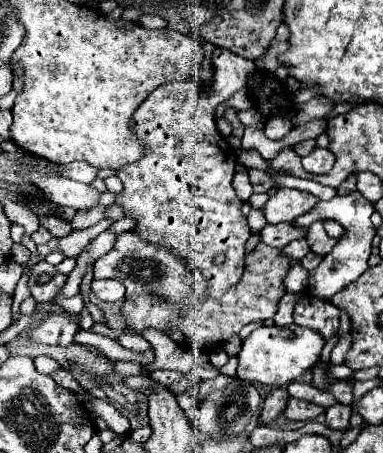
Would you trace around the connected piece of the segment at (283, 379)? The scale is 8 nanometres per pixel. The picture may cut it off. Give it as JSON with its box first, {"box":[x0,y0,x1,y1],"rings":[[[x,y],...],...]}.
{"box":[236,323,324,387],"rings":[[[294,323],[286,327],[258,327],[242,343],[242,351],[238,353],[236,377],[240,377],[242,381],[256,381],[268,387],[288,385],[318,361],[322,347],[324,341],[322,337],[318,337],[318,333],[302,329]]]}

